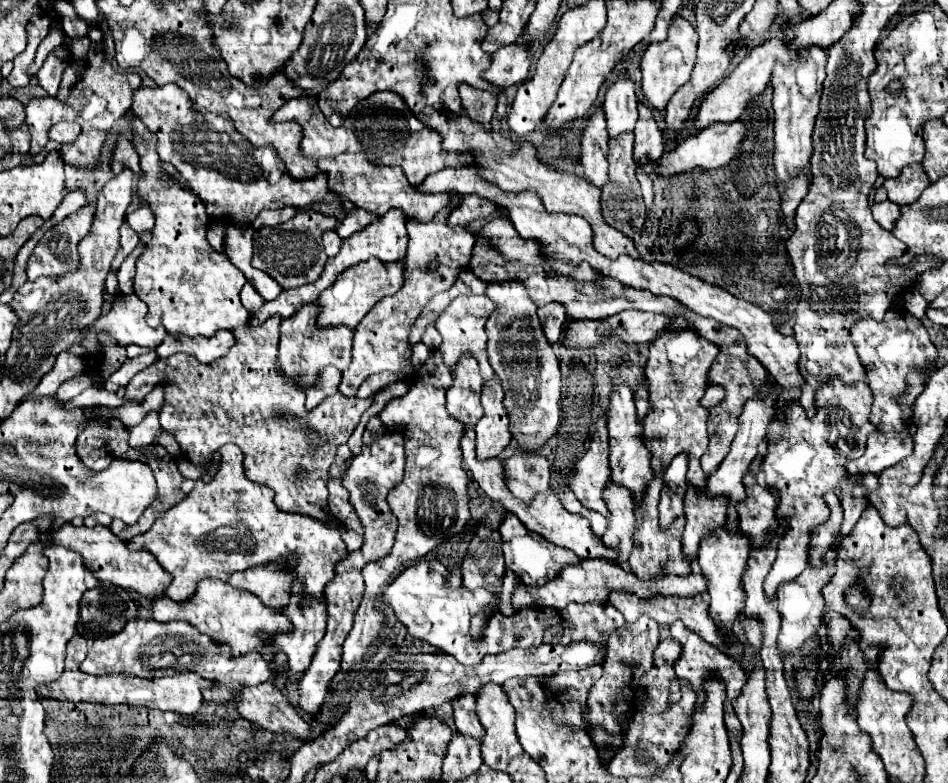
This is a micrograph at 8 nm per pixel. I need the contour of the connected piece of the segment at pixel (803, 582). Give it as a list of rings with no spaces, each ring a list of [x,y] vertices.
[[[806,569],[800,577],[796,577],[796,581],[780,585],[778,611],[782,617],[782,629],[778,635],[778,651],[782,651],[782,655],[798,651],[800,645],[820,629],[824,615],[824,597],[820,597],[820,589],[828,583],[828,577],[832,577],[828,569]]]

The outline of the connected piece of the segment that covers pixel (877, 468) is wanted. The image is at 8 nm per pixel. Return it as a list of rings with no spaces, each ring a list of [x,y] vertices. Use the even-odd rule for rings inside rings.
[[[872,433],[868,437],[866,453],[856,459],[848,461],[848,473],[880,473],[882,469],[894,465],[896,461],[908,457],[912,453],[912,439],[908,437],[906,443],[902,437],[884,437],[882,433]]]

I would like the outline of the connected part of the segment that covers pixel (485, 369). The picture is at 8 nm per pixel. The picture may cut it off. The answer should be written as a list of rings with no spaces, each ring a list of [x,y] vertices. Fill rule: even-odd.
[[[472,295],[472,297],[456,297],[456,301],[452,301],[452,305],[448,305],[448,309],[436,319],[436,329],[440,331],[442,335],[442,345],[440,345],[440,353],[442,353],[442,359],[444,359],[444,365],[454,371],[460,357],[470,353],[478,359],[480,363],[480,373],[482,373],[482,379],[484,381],[490,381],[494,379],[494,369],[492,365],[488,363],[488,357],[486,357],[486,333],[484,333],[484,323],[488,319],[488,315],[494,311],[494,305],[492,301],[486,297],[486,295]]]

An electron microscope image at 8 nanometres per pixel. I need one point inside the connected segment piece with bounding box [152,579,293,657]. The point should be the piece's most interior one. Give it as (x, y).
(233, 617)

